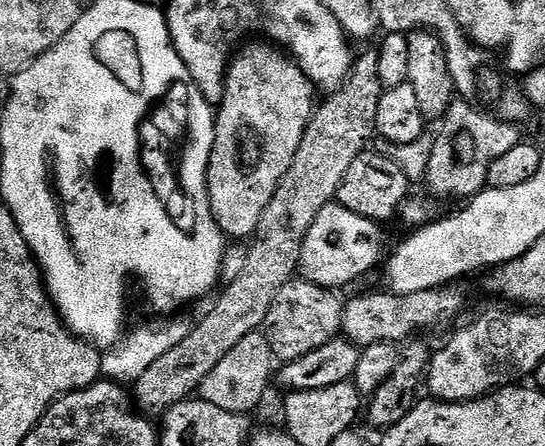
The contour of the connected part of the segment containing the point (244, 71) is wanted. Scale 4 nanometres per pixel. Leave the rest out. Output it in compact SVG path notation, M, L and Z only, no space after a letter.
M272 44L260 45L264 46L245 45L229 62L224 76L224 95L215 111L216 131L208 168L208 199L218 228L232 240L248 240L255 235L258 220L262 220L262 212L266 212L266 204L274 200L282 176L286 176L290 164L294 164L294 152L298 152L298 144L302 144L302 136L314 109L314 87L302 68L283 49Z

